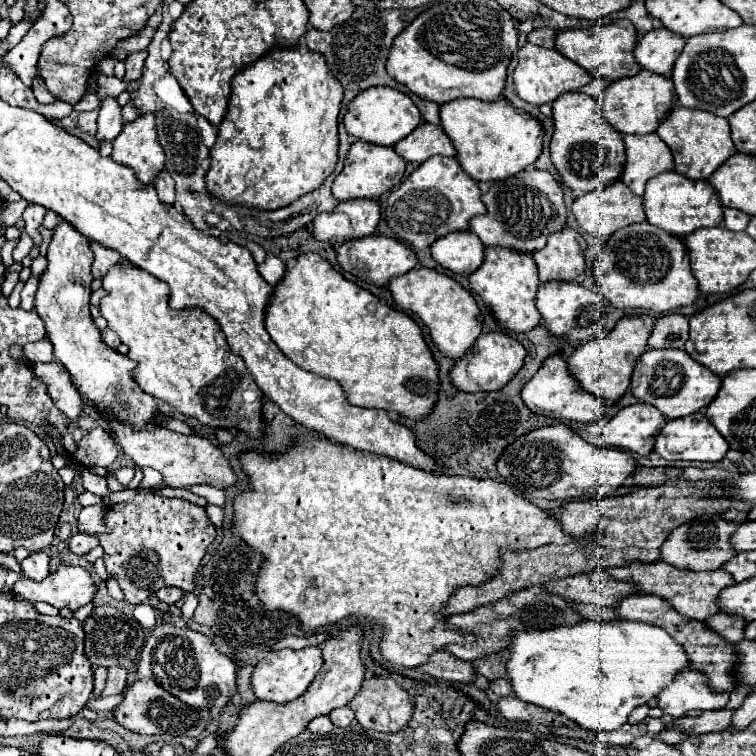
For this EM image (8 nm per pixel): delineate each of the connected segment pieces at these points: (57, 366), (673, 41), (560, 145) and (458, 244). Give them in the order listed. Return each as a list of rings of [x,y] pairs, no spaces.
[[[46,363],[46,365],[32,365],[34,375],[48,387],[48,395],[56,403],[56,407],[70,419],[80,419],[82,413],[82,397],[74,387],[68,371],[62,363]]]
[[[666,27],[652,29],[638,39],[634,57],[642,69],[648,69],[658,75],[668,75],[674,67],[674,61],[684,49],[684,37],[672,33]]]
[[[562,93],[552,103],[554,135],[550,141],[550,157],[558,169],[562,181],[580,193],[598,191],[620,179],[626,161],[626,149],[622,135],[602,119],[602,105],[586,93]]]
[[[472,231],[448,233],[436,239],[430,249],[438,265],[460,275],[474,273],[484,259],[484,245]]]

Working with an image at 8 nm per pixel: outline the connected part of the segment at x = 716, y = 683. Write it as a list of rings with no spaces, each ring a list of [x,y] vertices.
[[[642,593],[622,597],[614,605],[614,613],[616,613],[618,619],[644,621],[644,623],[650,623],[650,625],[656,625],[656,627],[664,629],[668,635],[672,635],[676,641],[680,641],[680,645],[688,653],[690,667],[694,671],[700,671],[708,679],[706,683],[710,685],[710,689],[716,689],[716,691],[732,691],[732,677],[728,677],[728,669],[732,669],[732,661],[736,661],[736,657],[732,657],[732,643],[728,643],[722,637],[718,637],[704,623],[700,623],[696,619],[688,619],[688,617],[672,611],[670,605],[664,599],[660,599],[660,597],[642,595]]]

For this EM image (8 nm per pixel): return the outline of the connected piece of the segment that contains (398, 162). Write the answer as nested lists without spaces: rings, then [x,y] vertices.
[[[356,141],[346,155],[346,163],[344,163],[342,173],[334,179],[332,195],[338,201],[358,199],[358,197],[378,199],[382,193],[400,185],[400,181],[404,177],[404,171],[406,171],[406,161],[392,147],[372,145],[372,143],[366,143],[366,141]]]

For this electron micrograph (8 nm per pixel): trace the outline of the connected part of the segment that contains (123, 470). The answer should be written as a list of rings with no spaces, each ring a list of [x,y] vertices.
[[[120,467],[120,469],[116,469],[116,471],[112,471],[112,475],[116,477],[116,481],[120,483],[120,485],[130,485],[132,483],[132,479],[134,479],[134,467]]]

